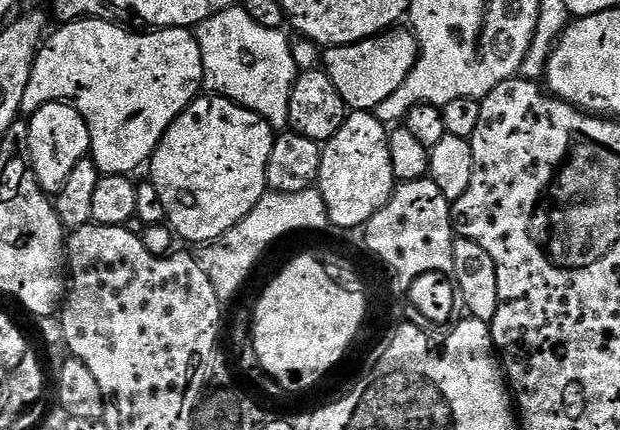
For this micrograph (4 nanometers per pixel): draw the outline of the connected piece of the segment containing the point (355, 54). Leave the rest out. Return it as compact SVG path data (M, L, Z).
M409 29L397 30L382 31L372 39L349 43L345 47L324 48L323 69L331 81L335 81L335 89L339 89L346 108L372 112L407 81L411 69L417 64L417 36Z

